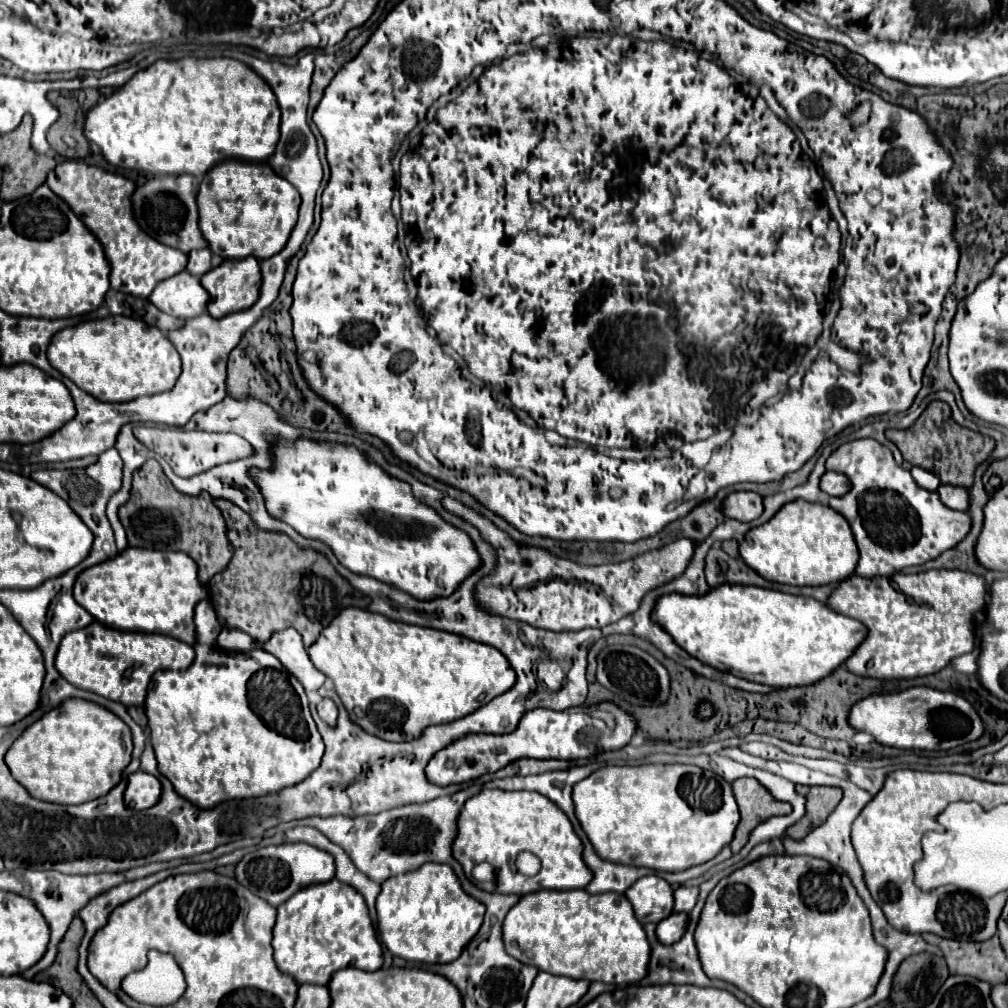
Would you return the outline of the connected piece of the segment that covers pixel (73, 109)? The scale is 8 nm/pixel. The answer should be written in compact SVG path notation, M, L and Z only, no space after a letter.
M80 89L80 91L50 91L48 99L58 107L60 117L48 131L50 147L64 159L84 159L90 153L90 141L84 135L84 119L90 105L96 103L94 99L96 89Z

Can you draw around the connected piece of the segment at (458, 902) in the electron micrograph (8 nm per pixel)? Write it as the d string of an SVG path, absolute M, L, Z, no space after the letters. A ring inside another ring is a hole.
M424 863L416 871L390 877L376 899L382 943L396 957L420 963L450 963L478 933L486 907L464 893L450 865Z

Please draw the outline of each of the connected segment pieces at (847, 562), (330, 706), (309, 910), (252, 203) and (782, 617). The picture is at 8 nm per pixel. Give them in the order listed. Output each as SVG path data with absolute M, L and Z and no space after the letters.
M810 501L786 503L770 521L754 527L738 543L742 561L760 577L786 585L828 585L854 573L858 547L848 521L828 505Z
M322 699L322 701L318 703L318 715L320 715L320 719L322 719L324 723L328 723L328 725L332 727L332 725L336 725L338 709L336 709L336 705L334 705L330 699Z
M338 879L308 885L278 907L272 947L278 969L298 979L300 985L328 985L330 977L346 967L376 971L384 965L384 951L364 897Z
M226 159L218 165L214 165L202 179L200 191L198 191L198 211L200 211L200 229L204 239L208 241L210 249L220 255L222 259L244 259L244 257L256 257L256 259L268 259L284 249L288 243L288 237L298 221L298 207L300 207L300 195L296 187L292 187L284 177L276 175L270 163L246 163L238 159Z
M732 583L714 587L704 595L666 593L658 597L652 621L704 665L770 687L814 683L820 675L842 665L866 635L864 625L856 619L834 613L812 597Z

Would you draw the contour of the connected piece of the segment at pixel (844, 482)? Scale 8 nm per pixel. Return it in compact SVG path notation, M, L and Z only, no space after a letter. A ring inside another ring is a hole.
M826 471L820 479L820 489L824 493L828 493L830 497L840 497L840 495L846 495L850 491L850 481L842 473Z

